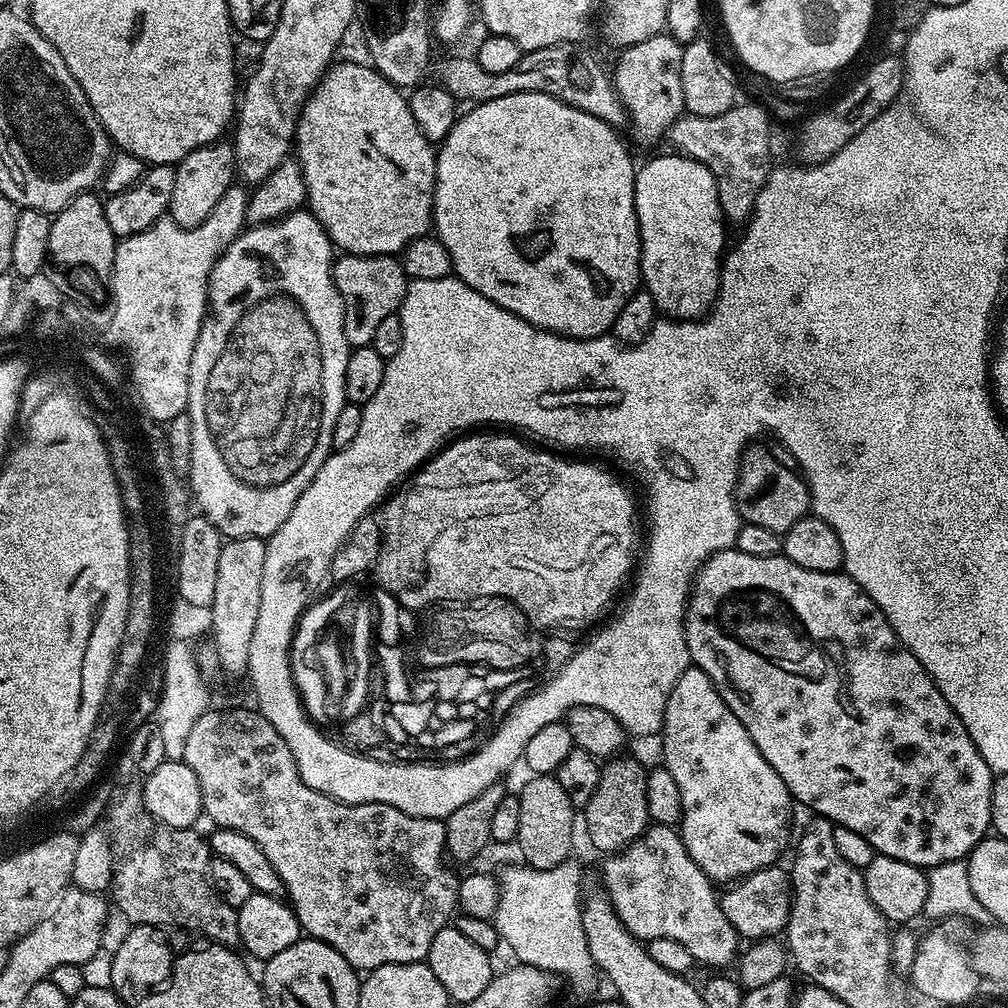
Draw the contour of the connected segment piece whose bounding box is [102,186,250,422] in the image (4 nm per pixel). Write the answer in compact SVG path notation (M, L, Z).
M230 187L226 194L222 194L218 206L214 206L210 218L206 218L202 226L183 228L178 226L178 222L165 218L154 222L150 230L123 237L117 243L110 281L110 299L115 303L116 312L115 315L107 316L102 324L102 333L107 337L109 349L121 348L124 351L126 372L137 390L134 396L139 401L139 407L144 412L148 411L147 415L153 421L169 422L188 407L190 358L194 354L194 346L198 342L198 334L208 311L208 279L218 258L246 227L249 195L247 187Z

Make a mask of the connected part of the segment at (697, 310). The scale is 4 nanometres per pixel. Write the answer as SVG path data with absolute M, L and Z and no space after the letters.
M656 156L636 173L636 217L640 223L640 274L657 309L673 320L698 320L712 311L720 292L720 265L726 252L724 211L718 202L714 174L688 156Z

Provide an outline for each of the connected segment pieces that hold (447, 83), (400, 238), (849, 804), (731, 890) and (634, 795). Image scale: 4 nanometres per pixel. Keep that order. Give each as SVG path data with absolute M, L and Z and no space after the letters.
M583 43L542 46L542 50L521 54L517 64L502 74L486 74L475 58L452 56L441 62L438 80L457 102L506 98L506 94L550 94L550 98L558 98L566 102L566 106L574 106L586 114L594 114L594 118L602 118L602 122L620 126L625 123L626 113L609 69L604 69L595 54L584 47Z
M333 63L328 71L316 83L304 108L300 111L300 121L296 123L296 138L294 141L294 156L300 161L300 169L306 182L307 211L318 218L324 227L324 233L341 253L349 256L396 256L403 253L408 243L419 236L429 235L433 231L432 207L434 206L434 190L436 189L436 154L437 149L418 130L418 122L414 122L414 114L410 114L408 96L396 85L391 84L381 72L364 64Z
M735 546L721 552L715 552L698 569L696 578L692 582L692 590L688 593L688 607L684 609L684 637L688 647L689 661L695 667L701 668L712 679L718 694L726 702L726 706L730 706L730 710L736 715L738 722L742 722L742 726L746 726L746 734L750 734L750 738L754 742L754 746L758 746L762 758L766 758L766 762L770 762L770 766L774 766L778 778L782 778L782 782L788 787L788 792L797 805L805 804L812 811L812 814L817 817L831 820L833 825L841 824L846 826L846 830L855 830L856 833L862 834L866 838L866 842L870 842L870 846L874 846L877 854L898 858L902 862L910 862L914 866L925 870L938 866L942 862L964 860L972 853L974 846L978 846L978 842L989 835L992 822L992 781L994 773L978 754L970 734L966 734L966 726L962 722L962 718L958 718L958 714L954 714L954 710L950 710L950 702L946 702L946 698L942 698L938 686L934 686L930 674L926 674L922 662L918 662L918 658L914 658L914 654L910 654L910 650L906 650L906 646L900 641L898 634L894 634L890 622L886 622L886 614L882 614L882 610L878 610L878 606L866 594L866 590L862 590L862 586L858 586L858 582L851 580L843 571L819 572L818 570L806 570L802 566L787 560L783 554L758 558L754 554L742 554Z
M780 866L763 868L751 872L743 880L729 883L725 892L719 893L722 914L730 918L730 926L734 926L737 937L745 941L776 938L787 929L792 905L792 881L789 873Z
M624 755L609 759L601 767L598 790L594 790L594 798L590 798L582 810L584 824L588 827L588 840L603 854L615 854L627 848L648 829L650 823L646 810L648 772L638 761Z

